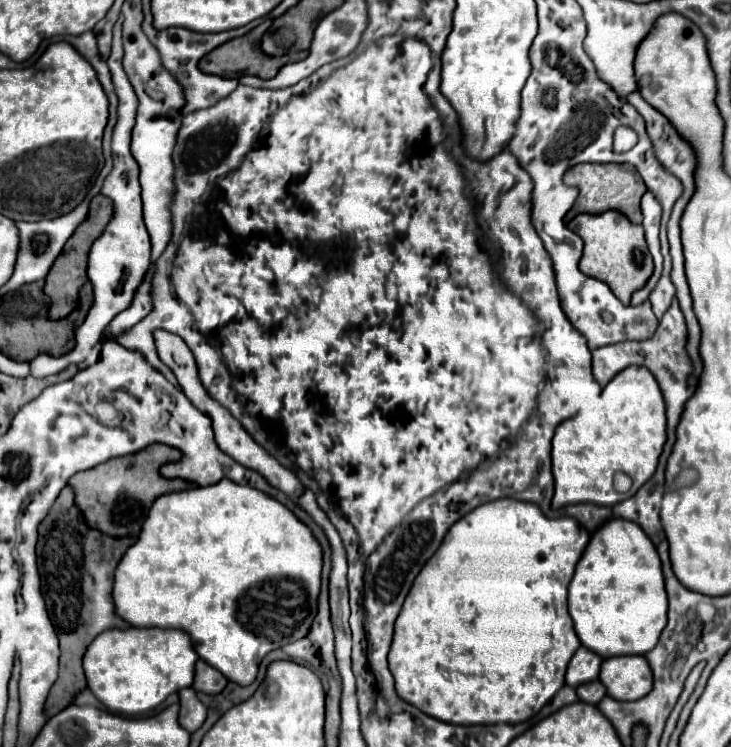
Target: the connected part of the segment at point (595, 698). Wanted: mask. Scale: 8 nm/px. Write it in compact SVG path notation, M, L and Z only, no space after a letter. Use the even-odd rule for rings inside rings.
M590 681L590 683L578 685L576 693L578 693L580 701L590 703L590 705L598 705L602 701L602 697L606 695L606 689L604 689L604 685L600 681Z

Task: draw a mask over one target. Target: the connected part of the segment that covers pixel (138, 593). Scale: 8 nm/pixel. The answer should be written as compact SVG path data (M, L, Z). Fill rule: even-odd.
M222 479L216 485L162 495L154 501L146 521L142 523L142 533L138 535L138 541L132 547L128 547L128 551L122 555L122 559L116 567L112 601L116 607L116 615L120 619L124 619L126 623L130 623L132 627L164 627L164 629L174 627L174 629L186 631L190 635L194 651L198 653L200 659L204 659L208 665L216 667L228 681L234 681L238 685L250 685L256 679L258 665L266 653L270 653L272 649L284 647L286 643L298 641L300 637L304 637L308 633L310 623L318 609L316 599L320 593L320 571L322 571L322 549L320 549L318 541L314 539L312 531L302 521L298 521L290 509L286 509L282 503L278 503L276 499L268 497L266 493L262 493L254 487L238 485L230 479Z

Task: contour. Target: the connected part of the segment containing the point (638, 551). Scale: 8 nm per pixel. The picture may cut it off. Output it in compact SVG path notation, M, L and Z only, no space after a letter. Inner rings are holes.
M610 519L596 529L568 587L568 613L582 645L598 653L602 659L616 655L646 655L654 649L662 629L666 627L666 611L668 599L664 591L662 563L646 533L626 519Z

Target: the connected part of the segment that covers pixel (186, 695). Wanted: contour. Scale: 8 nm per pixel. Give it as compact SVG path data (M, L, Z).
M180 689L178 691L178 697L180 697L180 725L186 729L186 731L196 731L204 719L206 719L206 707L198 701L194 689Z

